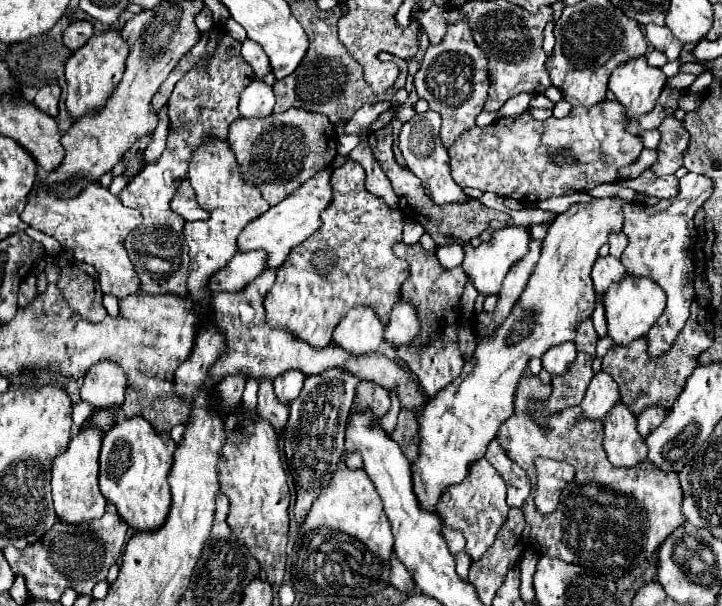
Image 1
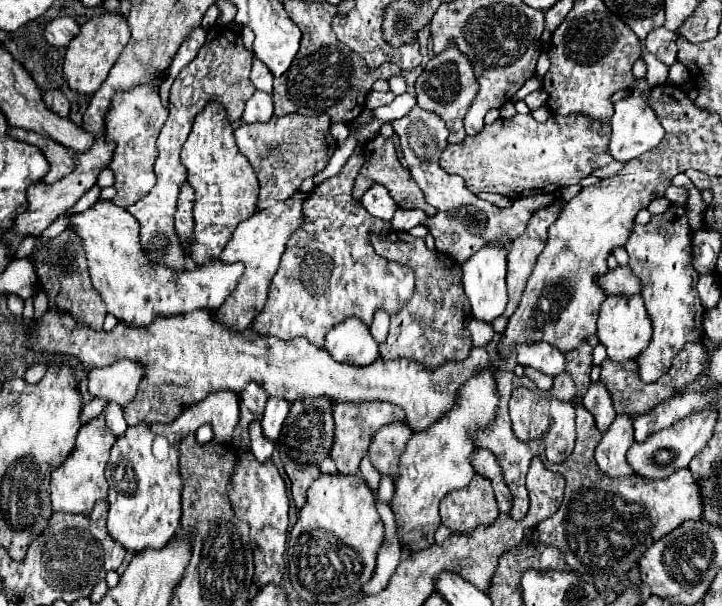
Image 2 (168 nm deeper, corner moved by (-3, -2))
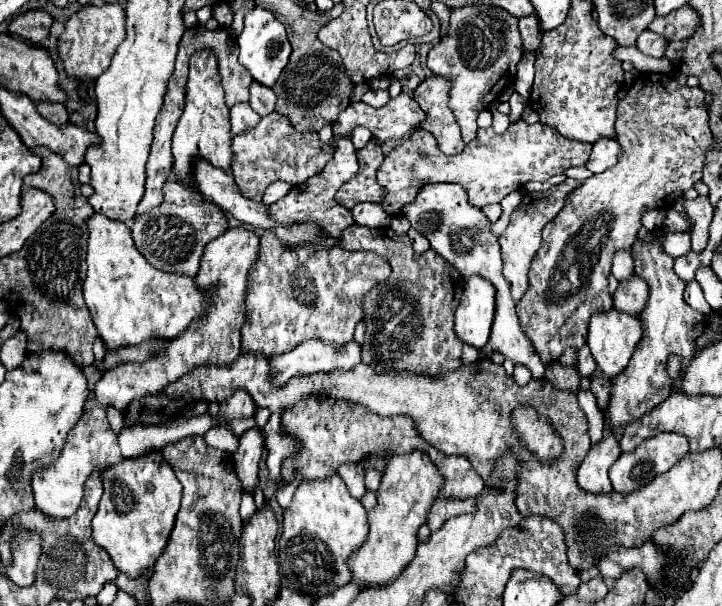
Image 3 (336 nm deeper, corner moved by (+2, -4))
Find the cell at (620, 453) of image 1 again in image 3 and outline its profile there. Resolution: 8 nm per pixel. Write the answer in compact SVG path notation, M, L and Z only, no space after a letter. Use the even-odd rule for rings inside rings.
M609 432L603 442L591 446L589 454L581 462L577 470L577 484L585 492L593 494L607 494L611 490L611 480L607 476L611 464L619 458L621 448L613 432Z

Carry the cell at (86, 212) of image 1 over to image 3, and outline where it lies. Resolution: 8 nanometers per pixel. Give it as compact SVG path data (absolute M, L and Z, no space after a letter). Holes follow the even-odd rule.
M93 214L87 224L89 270L83 282L83 298L97 334L109 352L139 346L145 340L173 340L193 318L199 318L211 306L207 304L207 292L199 292L191 276L167 274L147 264L133 244L131 230L123 222Z

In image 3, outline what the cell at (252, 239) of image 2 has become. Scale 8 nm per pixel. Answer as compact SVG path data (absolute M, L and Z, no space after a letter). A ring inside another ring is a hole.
M243 228L227 230L219 238L211 240L205 246L199 272L195 274L193 280L201 292L215 290L217 298L213 306L205 310L203 316L193 320L179 338L165 344L165 352L159 352L157 356L151 356L145 362L127 362L107 370L95 386L97 402L101 402L103 406L113 406L123 412L133 400L141 400L147 394L163 392L167 384L189 374L193 368L205 364L223 366L237 360L241 354L241 326L245 322L247 274L257 262L257 252L259 252L259 238Z

